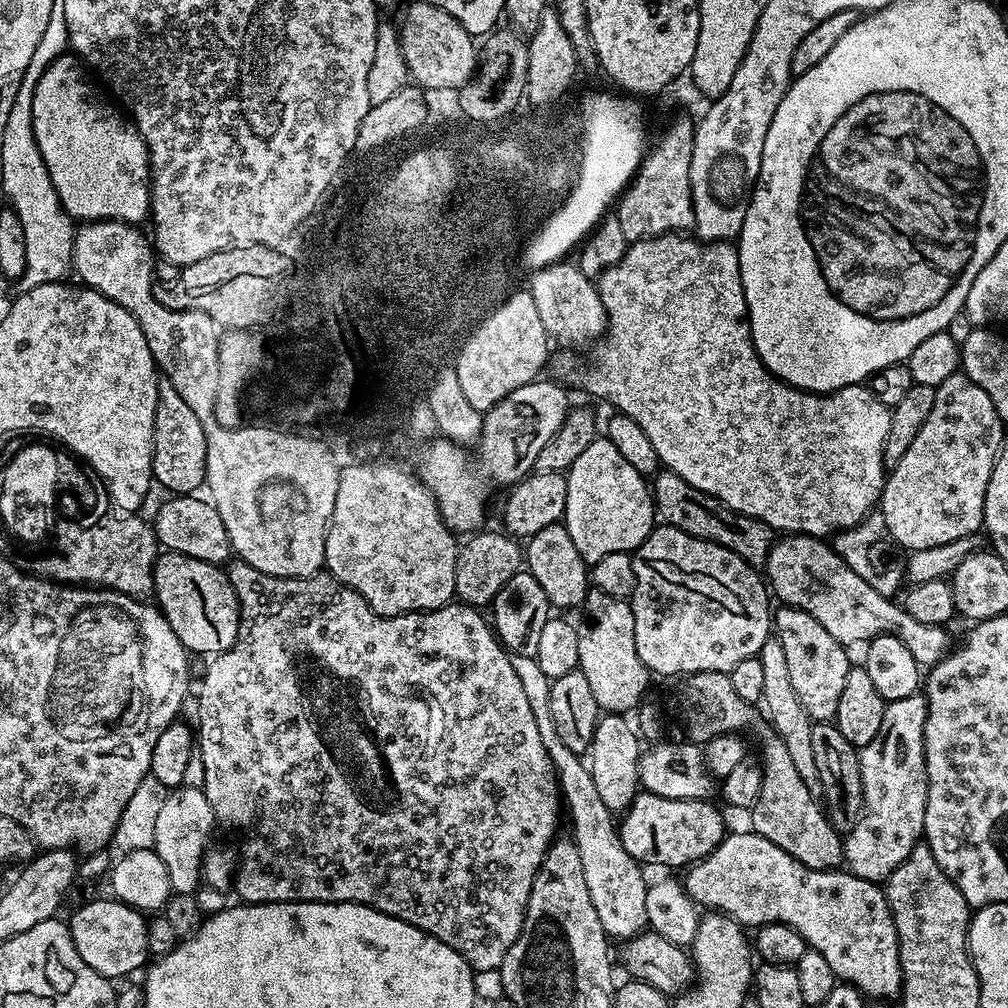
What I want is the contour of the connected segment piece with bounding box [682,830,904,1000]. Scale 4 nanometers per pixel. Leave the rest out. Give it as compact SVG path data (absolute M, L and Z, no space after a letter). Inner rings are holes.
M751 830L736 832L733 836L732 833L725 835L723 842L709 856L695 861L684 874L684 888L697 905L705 904L705 909L722 911L731 920L737 920L752 930L762 924L789 924L802 934L811 951L826 958L837 981L851 984L865 998L873 996L876 1000L888 1000L891 996L901 995L904 975L900 965L898 934L884 889L877 881L858 878L847 870L802 866L802 862L790 858L786 850L774 846L774 842Z

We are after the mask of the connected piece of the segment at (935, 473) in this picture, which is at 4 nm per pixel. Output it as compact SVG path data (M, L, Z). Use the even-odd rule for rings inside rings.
M962 371L950 374L935 390L934 406L914 434L910 450L887 473L878 505L897 545L913 552L981 531L986 486L1006 434L990 395Z

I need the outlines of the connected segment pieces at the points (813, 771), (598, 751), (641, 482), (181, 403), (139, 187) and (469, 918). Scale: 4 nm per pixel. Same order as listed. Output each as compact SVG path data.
M769 638L762 646L759 655L762 662L762 712L768 715L772 723L771 731L786 746L790 759L806 782L806 790L817 798L823 797L822 780L818 774L818 762L814 762L814 737L812 729L814 721L802 710L802 702L798 702L798 694L794 694L794 686L790 683L790 673L786 666L786 650L782 650L782 642Z
M604 714L596 724L592 747L590 749L590 769L595 788L602 797L603 805L613 814L627 812L632 799L641 791L640 786L640 748L641 737L637 729L628 725L629 717L624 714Z
M607 438L590 442L566 472L566 510L563 525L574 538L585 562L606 558L606 554L629 554L642 546L654 527L654 505L650 484Z
M165 379L158 386L158 406L154 418L156 435L152 441L152 478L168 494L192 494L205 487L206 434L198 414Z
M65 54L51 64L38 78L38 86L34 90L34 138L38 142L38 150L42 154L42 162L46 162L46 170L50 174L50 182L54 182L54 190L62 202L65 212L76 222L87 222L90 220L120 220L123 224L143 225L149 219L152 207L152 165L148 162L148 143L142 138L142 134L136 129L136 125L123 111L116 112L115 103L107 104L102 97L96 93L94 85L88 81L89 73L85 65L75 55Z
M236 558L227 565L226 575L234 586L236 597L240 603L238 638L230 650L213 655L209 659L212 661L208 664L208 673L205 674L204 681L201 682L200 689L198 689L200 705L194 724L198 729L198 755L202 760L202 765L205 766L203 790L206 798L221 825L229 824L230 827L240 831L241 840L240 848L238 847L234 892L237 892L240 895L239 899L246 904L279 904L281 902L365 904L368 908L377 908L387 916L398 918L402 922L438 938L446 946L453 948L468 963L469 969L476 972L499 969L500 963L506 958L510 946L514 946L524 925L524 915L530 898L530 890L534 886L536 871L542 866L549 846L553 840L557 839L556 827L560 824L560 812L562 816L562 797L558 787L557 773L545 746L542 746L541 735L538 734L537 723L534 722L529 699L526 698L525 691L522 690L518 674L510 664L509 653L500 643L493 625L485 617L484 621L480 617L481 613L471 604L459 602L449 602L442 605L441 608L432 608L428 612L404 612L400 616L380 616L354 589L348 588L342 581L336 580L324 570L317 572L314 576L271 576L250 566L244 559Z

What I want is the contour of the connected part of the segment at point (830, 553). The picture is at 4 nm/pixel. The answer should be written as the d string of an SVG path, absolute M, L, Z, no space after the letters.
M799 534L781 535L768 552L766 580L771 595L775 599L777 596L781 605L806 610L806 614L817 620L839 644L847 646L850 642L867 642L879 635L893 636L914 654L914 662L921 666L937 664L950 651L949 629L945 625L910 618L895 599L866 586L866 582L846 566L831 543L823 539Z

